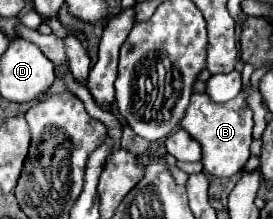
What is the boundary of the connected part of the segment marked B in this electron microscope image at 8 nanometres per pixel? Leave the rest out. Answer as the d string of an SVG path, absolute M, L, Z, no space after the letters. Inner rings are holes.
M241 91L235 99L227 103L215 103L205 93L193 93L181 127L201 143L203 169L213 177L231 177L239 173L247 163L253 129L253 111L247 103L245 91Z

